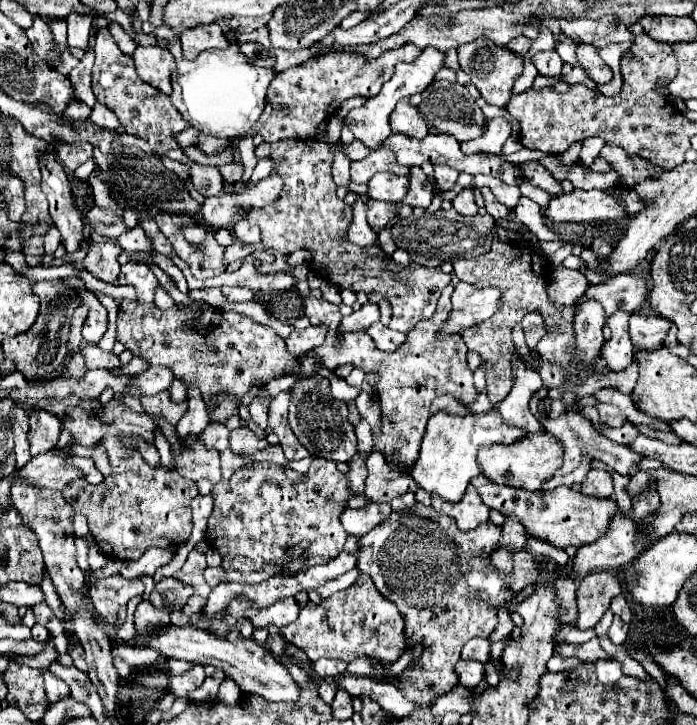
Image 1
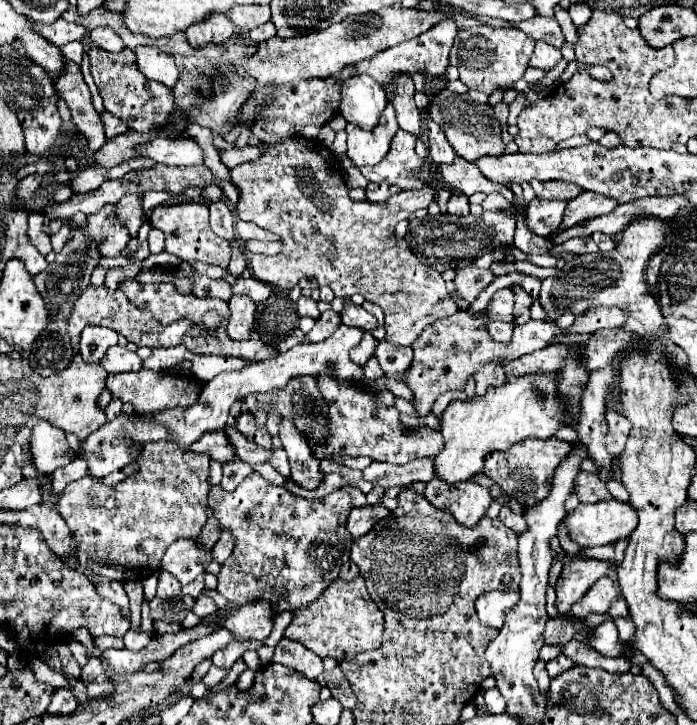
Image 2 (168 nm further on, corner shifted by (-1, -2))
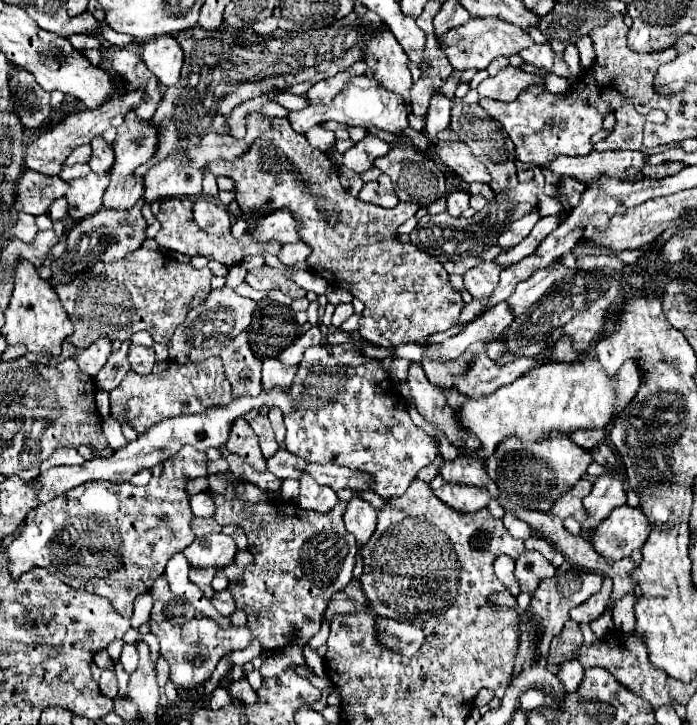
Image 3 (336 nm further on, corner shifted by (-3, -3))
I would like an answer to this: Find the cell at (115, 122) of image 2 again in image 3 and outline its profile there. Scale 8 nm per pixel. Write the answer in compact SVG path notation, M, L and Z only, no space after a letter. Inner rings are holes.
M134 111L126 113L124 123L118 127L116 139L114 139L114 153L116 153L116 163L112 167L112 177L110 177L110 185L106 189L104 195L104 207L106 209L130 209L140 197L142 197L142 179L136 175L136 169L144 163L148 163L158 149L158 129L154 127L154 121L146 121L146 119L138 119L138 115L134 115Z

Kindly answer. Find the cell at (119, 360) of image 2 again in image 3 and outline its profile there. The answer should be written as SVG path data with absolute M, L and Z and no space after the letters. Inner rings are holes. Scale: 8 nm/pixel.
M130 345L128 359L130 359L132 371L136 371L140 375L148 375L152 371L154 361L156 361L154 349L152 347L142 347L142 345Z

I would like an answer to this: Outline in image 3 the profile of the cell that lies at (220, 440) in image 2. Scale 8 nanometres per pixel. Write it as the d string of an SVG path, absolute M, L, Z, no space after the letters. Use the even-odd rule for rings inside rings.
M238 419L234 423L230 437L228 437L228 443L226 443L226 449L244 457L254 469L266 471L266 459L262 457L258 437L254 435L252 427L244 419Z

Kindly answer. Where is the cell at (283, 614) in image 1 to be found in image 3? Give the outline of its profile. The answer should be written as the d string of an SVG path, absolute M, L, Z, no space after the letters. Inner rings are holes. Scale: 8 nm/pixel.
M200 617L200 619L190 619L184 625L172 625L168 621L162 621L160 625L150 621L150 633L154 633L160 641L160 655L164 655L164 659L170 665L170 679L174 685L180 687L196 687L200 683L204 683L206 679L210 679L212 671L216 669L218 661L236 649L244 649L250 639L252 633L248 627L230 627L230 629L220 629L212 619L208 617Z

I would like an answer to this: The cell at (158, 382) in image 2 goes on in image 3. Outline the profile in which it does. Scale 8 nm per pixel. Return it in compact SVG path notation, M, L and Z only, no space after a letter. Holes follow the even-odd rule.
M210 357L202 363L174 363L168 359L158 361L146 377L130 371L120 387L110 391L110 413L120 425L128 423L136 433L142 433L166 417L204 413L212 405L228 405L230 401L232 389L224 377L220 357Z

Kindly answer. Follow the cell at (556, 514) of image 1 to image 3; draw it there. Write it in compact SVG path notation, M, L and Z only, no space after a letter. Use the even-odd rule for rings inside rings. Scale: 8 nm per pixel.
M622 505L622 507L616 507L616 509L600 523L600 527L598 527L596 533L594 533L592 547L594 547L602 557L618 561L618 559L630 557L634 549L640 549L642 543L646 543L648 535L650 535L650 523L648 523L646 515L644 515L640 509Z

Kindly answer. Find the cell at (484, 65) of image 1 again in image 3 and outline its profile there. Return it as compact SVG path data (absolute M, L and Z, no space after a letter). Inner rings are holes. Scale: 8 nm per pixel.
M470 17L468 23L464 23L462 27L454 27L454 31L446 31L446 35L442 35L442 47L444 53L450 61L450 65L454 69L486 69L490 65L492 59L504 55L510 57L512 53L518 53L526 47L534 45L534 41L530 39L530 35L526 31L522 31L520 27L514 27L512 23L506 23L502 19L482 19L482 17Z

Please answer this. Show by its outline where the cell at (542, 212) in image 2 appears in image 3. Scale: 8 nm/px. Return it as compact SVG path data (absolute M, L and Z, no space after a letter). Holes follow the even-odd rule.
M532 211L530 215L526 215L526 217L522 217L522 219L514 221L514 223L510 225L510 228L508 228L508 231L500 234L500 237L496 239L498 247L502 247L502 249L510 249L510 247L518 245L518 243L532 231L532 227L536 225L538 219L540 219L538 211Z

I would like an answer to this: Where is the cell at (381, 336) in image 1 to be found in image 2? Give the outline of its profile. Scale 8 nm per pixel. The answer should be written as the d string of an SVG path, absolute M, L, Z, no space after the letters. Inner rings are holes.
M380 340L376 346L376 356L386 376L402 380L402 374L412 362L412 348L410 346L396 346L394 342Z

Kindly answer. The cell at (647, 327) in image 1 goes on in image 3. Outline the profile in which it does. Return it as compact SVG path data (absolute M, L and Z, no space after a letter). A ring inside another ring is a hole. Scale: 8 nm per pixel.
M542 353L538 357L520 357L514 363L496 367L492 359L488 359L486 355L478 355L478 359L470 363L470 371L462 375L464 379L454 379L454 389L470 399L480 399L482 395L492 395L502 385L514 383L520 375L538 365L544 365L546 361L550 359Z

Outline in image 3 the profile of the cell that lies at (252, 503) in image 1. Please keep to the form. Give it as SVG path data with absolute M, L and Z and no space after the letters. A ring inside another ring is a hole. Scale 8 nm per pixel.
M218 497L216 501L214 519L216 523L234 523L244 529L248 535L248 549L254 555L254 565L250 565L244 571L244 579L236 585L230 585L236 599L236 607L242 609L248 615L248 627L254 631L254 637L258 637L262 651L278 651L288 645L294 645L290 635L298 631L298 647L304 647L320 629L322 613L326 611L326 603L332 599L334 593L342 591L346 583L352 579L352 567L354 567L354 555L358 551L356 539L352 533L346 531L342 513L346 509L346 501L340 501L330 513L314 513L306 511L298 505L284 503L284 501L272 501L272 503L242 503L240 499L224 499Z

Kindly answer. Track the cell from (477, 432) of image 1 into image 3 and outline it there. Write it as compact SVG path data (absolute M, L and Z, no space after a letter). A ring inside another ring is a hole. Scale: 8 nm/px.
M586 355L574 363L550 361L540 367L534 367L534 371L528 371L526 375L518 377L514 383L500 387L496 393L482 399L468 399L464 403L462 411L458 413L460 425L470 433L474 433L476 437L480 437L482 441L482 447L478 451L464 449L464 453L486 459L496 451L496 445L506 437L518 437L524 443L540 443L548 439L548 433L554 429L560 433L570 433L576 429L604 429L634 399L634 395L638 393L638 387L642 385L642 379L644 379L642 369L634 361L626 361L620 367L620 371L614 377L610 377L606 375L604 367L598 363L594 355Z

